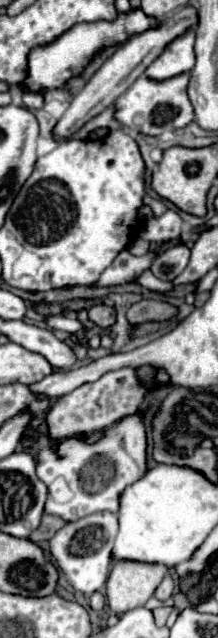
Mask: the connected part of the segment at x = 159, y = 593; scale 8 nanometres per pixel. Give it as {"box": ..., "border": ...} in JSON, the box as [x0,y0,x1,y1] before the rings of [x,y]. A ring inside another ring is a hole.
{"box":[154,573,174,601],"border":[[[168,573],[168,575],[162,579],[162,583],[158,585],[154,597],[160,599],[160,601],[166,601],[166,599],[172,597],[172,593],[174,593],[174,579],[172,579],[172,575]]]}

